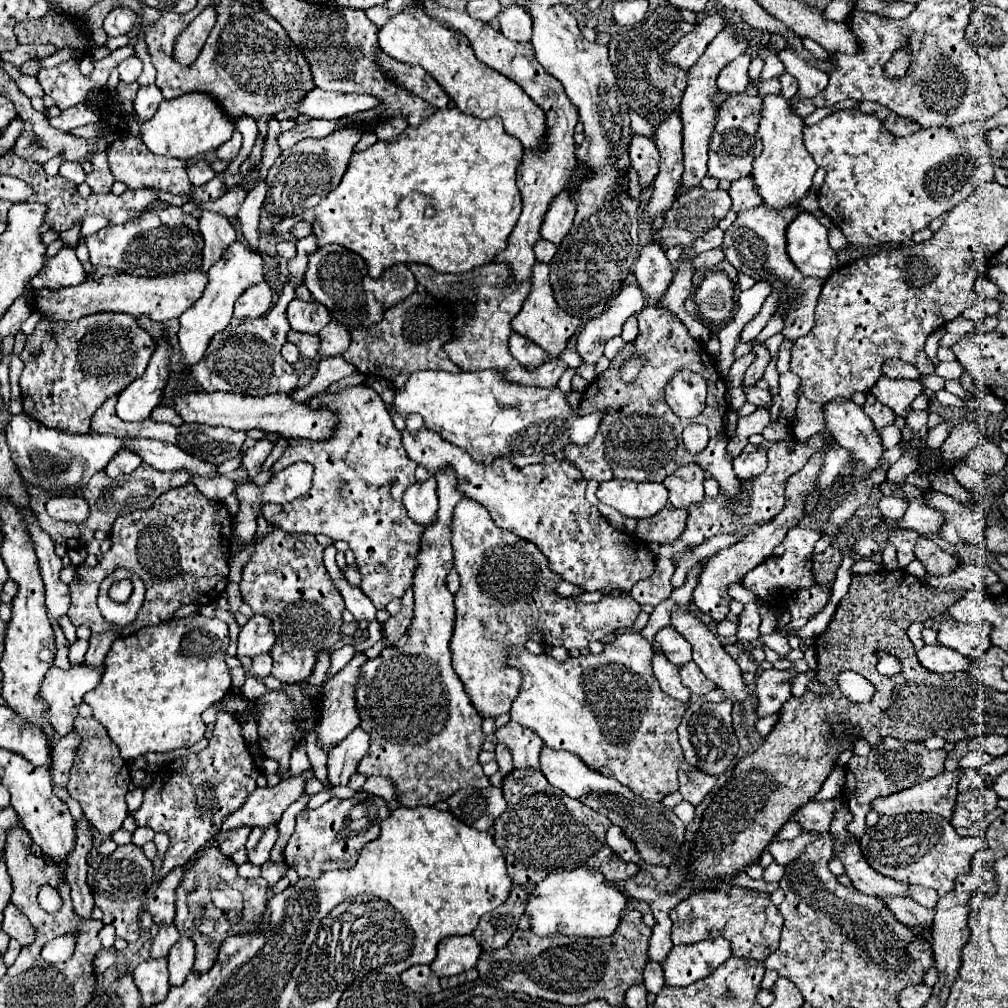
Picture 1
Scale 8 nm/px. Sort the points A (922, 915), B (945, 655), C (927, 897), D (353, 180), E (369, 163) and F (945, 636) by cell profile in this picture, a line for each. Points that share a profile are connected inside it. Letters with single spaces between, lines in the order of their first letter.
A
B
C
D E
F

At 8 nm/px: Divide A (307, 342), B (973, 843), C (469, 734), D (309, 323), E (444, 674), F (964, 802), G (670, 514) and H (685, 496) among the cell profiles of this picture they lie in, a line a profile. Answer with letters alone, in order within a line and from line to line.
A
B
C E
D
F
G
H

